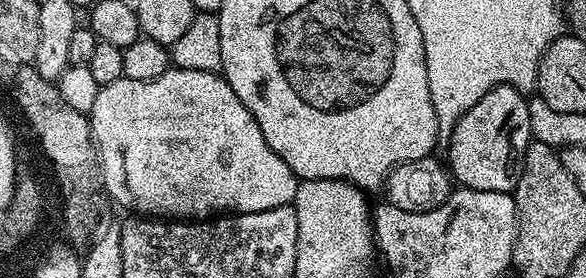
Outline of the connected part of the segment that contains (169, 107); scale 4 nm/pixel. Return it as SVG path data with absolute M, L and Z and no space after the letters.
M171 67L171 69L170 69L170 70L169 70L169 71L168 71L168 72L166 72L166 73L165 73L165 74L164 74L164 75L160 75L160 79L152 79L152 80L151 80L151 81L141 81L141 80L140 80L140 79L128 79L128 78L127 78L127 77L121 77L121 78L120 78L120 79L119 79L119 81L117 81L117 82L116 82L116 83L108 83L108 84L107 84L107 85L103 85L103 86L101 86L101 89L100 89L100 91L99 91L99 93L98 93L98 94L97 94L97 95L96 95L96 101L95 101L95 103L93 103L93 105L92 105L92 109L91 109L91 110L90 110L90 112L89 112L89 114L88 114L88 116L89 116L89 118L90 118L90 123L91 123L91 135L92 135L92 137L93 137L93 141L94 141L94 143L95 143L95 146L96 146L96 156L97 156L97 157L98 157L98 158L99 158L99 160L100 160L100 161L101 161L101 163L102 163L102 171L103 171L103 183L104 183L104 185L105 185L105 196L106 196L106 197L107 197L107 198L109 198L109 200L110 200L110 201L111 201L111 199L112 199L112 200L114 200L114 201L119 201L119 203L120 203L120 204L122 204L122 205L123 205L123 207L124 207L124 208L126 208L126 209L130 209L130 210L126 210L126 211L133 211L133 212L134 212L134 213L135 213L135 214L138 214L138 215L149 215L149 216L150 216L150 217L151 217L151 218L154 218L154 219L210 219L210 218L213 218L213 217L214 217L214 216L215 216L215 215L233 215L233 214L235 214L235 213L255 213L255 212L256 212L256 211L268 211L268 210L269 210L269 209L275 209L275 208L276 208L276 207L284 207L284 206L285 206L285 205L289 205L289 204L291 204L291 202L293 202L293 200L294 200L294 196L295 196L295 195L296 195L296 191L297 191L297 190L298 190L298 182L299 182L299 178L297 178L297 177L295 177L295 176L294 176L294 172L293 172L293 171L291 171L291 169L290 169L290 168L289 168L289 167L288 167L288 163L284 163L284 159L280 159L280 155L276 155L276 151L272 151L272 147L268 147L268 143L267 143L267 142L266 142L266 140L265 140L265 139L264 139L264 131L260 131L260 127L259 127L259 126L258 126L258 124L257 124L257 123L256 123L256 119L255 119L255 118L254 118L254 116L253 116L253 115L252 115L252 111L248 111L248 107L244 107L244 103L240 103L240 98L238 98L238 97L237 97L237 95L236 95L236 91L232 91L232 87L231 87L231 86L230 86L230 85L229 85L229 83L227 83L227 82L226 82L226 79L225 79L225 77L223 77L223 76L222 76L222 74L221 74L221 72L216 72L216 73L209 73L209 72L208 72L208 71L188 71L188 70L187 70L187 69L179 69L179 68L177 68L177 67Z

